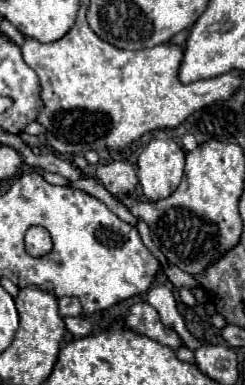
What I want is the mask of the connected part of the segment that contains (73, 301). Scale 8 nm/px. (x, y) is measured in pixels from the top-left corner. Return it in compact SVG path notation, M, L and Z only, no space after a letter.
M72 296L58 298L58 308L60 308L60 316L62 318L66 318L66 316L80 316L82 314L80 300L78 298L72 298Z

